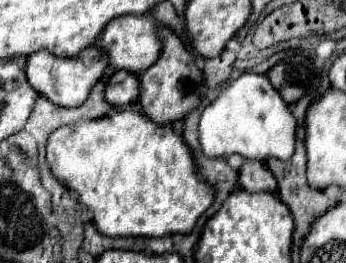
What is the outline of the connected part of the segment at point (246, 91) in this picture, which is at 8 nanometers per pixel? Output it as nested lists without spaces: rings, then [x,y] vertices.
[[[242,74],[238,80],[228,80],[220,92],[220,96],[204,108],[200,116],[200,144],[206,156],[212,158],[228,158],[232,154],[240,154],[248,160],[262,160],[266,162],[268,158],[278,158],[278,160],[288,160],[294,154],[296,146],[296,118],[290,112],[288,104],[282,100],[278,90],[270,84],[266,74]]]

